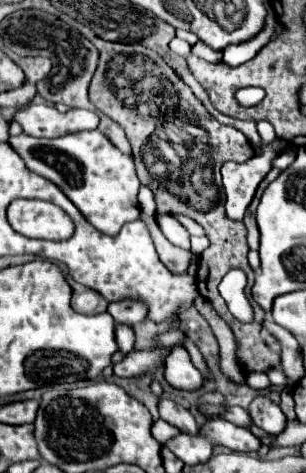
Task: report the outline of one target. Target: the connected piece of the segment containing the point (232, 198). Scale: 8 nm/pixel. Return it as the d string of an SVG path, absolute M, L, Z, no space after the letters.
M275 139L263 149L259 157L253 157L247 163L225 163L221 167L223 187L227 195L225 213L231 221L243 221L243 215L255 195L257 185L271 169L271 159L277 157L283 147L287 147L287 143Z

